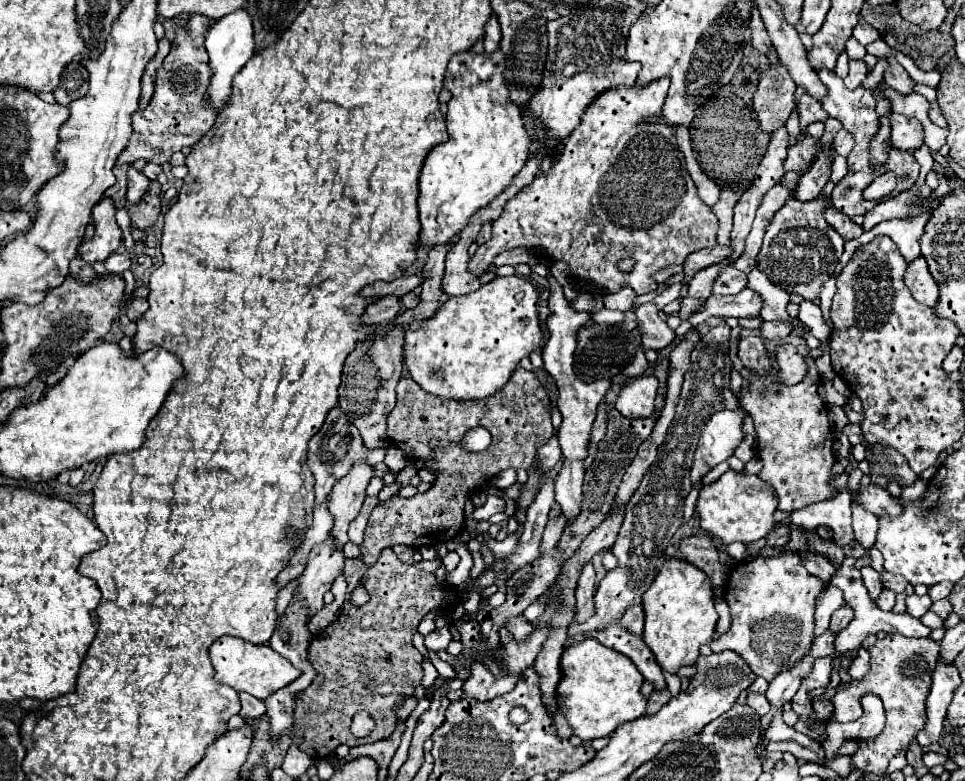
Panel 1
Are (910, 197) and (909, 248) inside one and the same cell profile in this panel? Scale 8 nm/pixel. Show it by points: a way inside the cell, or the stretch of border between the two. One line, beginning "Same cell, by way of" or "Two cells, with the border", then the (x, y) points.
Two cells, with the border (865, 232), (871, 231), (878, 223), (883, 223), (890, 219), (918, 216), (922, 210)

